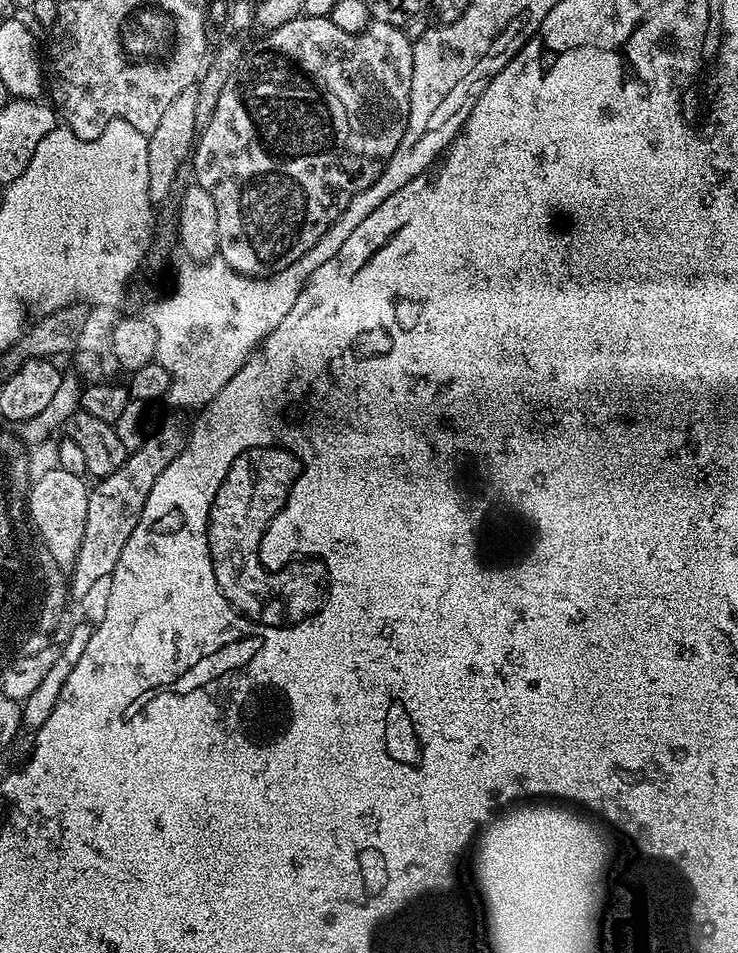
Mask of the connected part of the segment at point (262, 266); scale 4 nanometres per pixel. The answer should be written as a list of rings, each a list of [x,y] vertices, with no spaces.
[[[299,15],[296,19],[282,26],[271,29],[261,40],[247,45],[243,56],[236,62],[236,69],[226,78],[226,86],[218,94],[218,106],[214,106],[214,118],[199,129],[194,151],[190,156],[190,166],[196,171],[195,183],[206,190],[217,207],[218,214],[218,248],[219,259],[225,260],[232,269],[243,276],[273,276],[276,272],[286,270],[346,210],[350,198],[354,198],[366,186],[370,186],[382,174],[386,162],[390,162],[390,154],[398,150],[398,142],[402,142],[402,134],[406,134],[406,122],[410,114],[410,82],[414,70],[413,43],[408,40],[403,27],[388,24],[377,19],[368,25],[365,32],[346,34],[346,30],[338,30],[331,18],[323,16]]]

